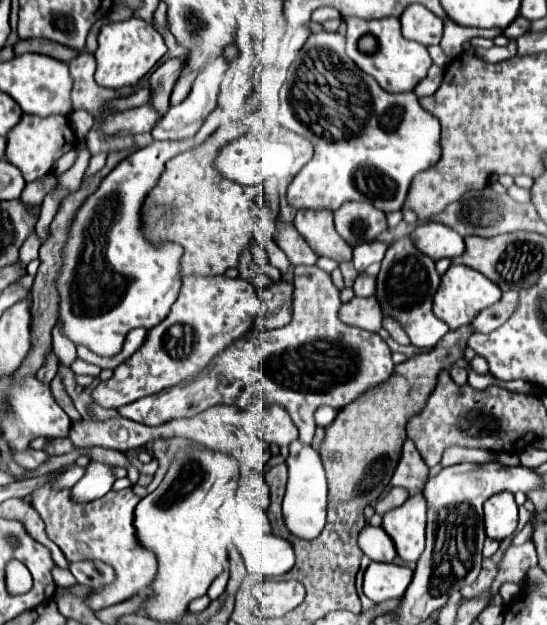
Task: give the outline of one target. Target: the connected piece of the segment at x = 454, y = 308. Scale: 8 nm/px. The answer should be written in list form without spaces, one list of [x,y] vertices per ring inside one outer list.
[[[451,265],[447,273],[441,277],[441,285],[433,297],[433,313],[451,329],[459,329],[461,325],[469,325],[481,309],[497,303],[499,299],[501,289],[495,283],[491,283],[485,275],[467,265]]]

